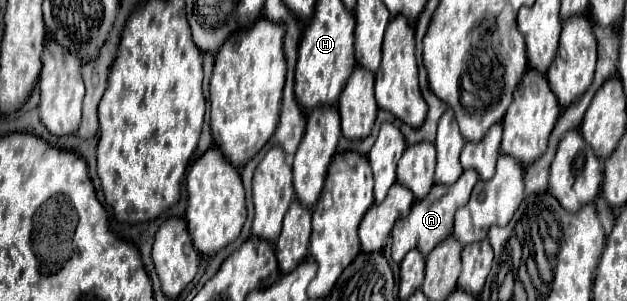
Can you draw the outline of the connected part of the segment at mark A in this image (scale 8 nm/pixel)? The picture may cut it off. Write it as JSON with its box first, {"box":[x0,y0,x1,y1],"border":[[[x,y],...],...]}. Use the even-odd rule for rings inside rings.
{"box":[391,169,479,263],"border":[[[465,169],[463,175],[453,185],[439,185],[437,183],[427,193],[427,197],[415,201],[411,213],[405,219],[397,221],[397,225],[393,227],[393,233],[391,233],[391,237],[393,237],[393,245],[391,245],[393,261],[399,263],[409,249],[417,249],[423,255],[427,255],[439,241],[443,241],[447,235],[451,235],[451,231],[453,231],[453,215],[455,215],[457,209],[461,209],[469,201],[471,189],[475,187],[477,179],[479,177],[477,177],[475,169]]]}

